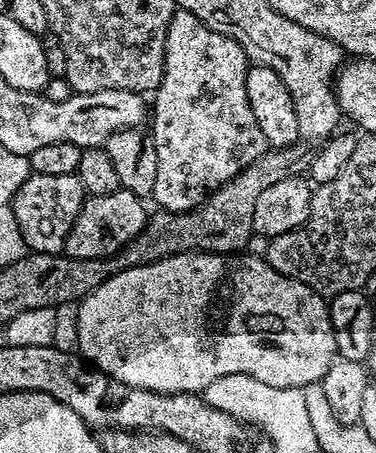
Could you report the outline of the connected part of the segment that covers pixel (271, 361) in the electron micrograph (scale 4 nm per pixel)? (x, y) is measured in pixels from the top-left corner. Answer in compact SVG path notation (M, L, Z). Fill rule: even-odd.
M182 252L176 256L166 256L160 260L152 260L136 265L135 268L126 268L116 276L110 276L97 290L78 301L79 317L75 320L75 328L79 331L79 348L84 361L90 362L99 371L128 384L134 388L144 388L154 392L168 392L177 394L206 393L207 388L217 382L217 378L225 378L225 374L249 374L257 378L257 382L266 382L269 386L278 388L301 388L309 384L322 381L324 374L329 370L331 363L337 359L337 341L335 327L331 325L331 310L328 301L318 296L309 286L273 270L262 255L247 256L248 254L220 254L218 252Z

